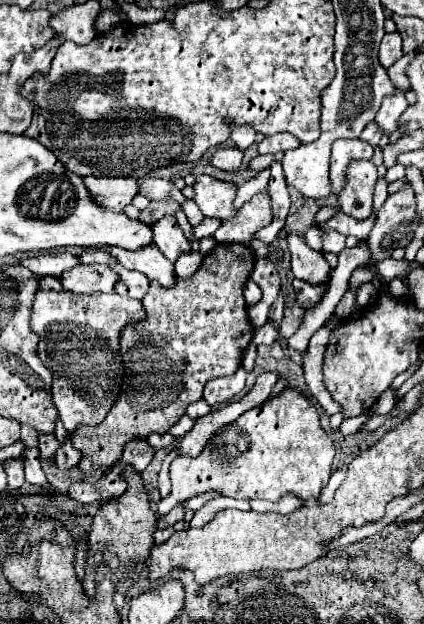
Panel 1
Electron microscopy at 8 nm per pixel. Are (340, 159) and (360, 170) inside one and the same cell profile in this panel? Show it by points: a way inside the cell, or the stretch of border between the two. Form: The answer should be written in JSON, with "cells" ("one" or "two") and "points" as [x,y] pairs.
{"cells":"two","points":[[337,196],[339,196],[339,193],[341,193],[341,191],[345,188],[347,169],[349,168],[349,165],[358,160],[371,160]]}

